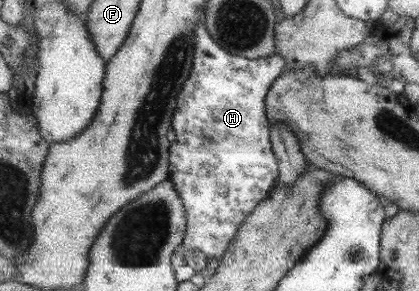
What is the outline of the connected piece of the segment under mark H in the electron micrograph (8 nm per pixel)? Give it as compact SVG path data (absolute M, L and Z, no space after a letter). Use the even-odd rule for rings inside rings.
M204 20L199 21L192 73L179 94L180 109L176 111L172 124L176 139L171 145L169 177L183 197L188 212L187 236L181 251L197 249L209 258L220 259L239 235L243 223L278 186L279 159L271 142L272 125L266 115L266 98L285 67L287 61L278 53L255 60L228 53L210 35Z

